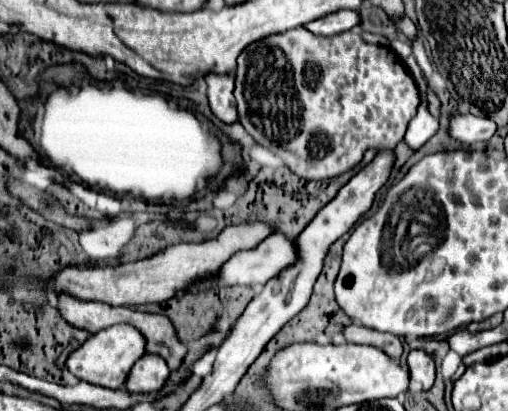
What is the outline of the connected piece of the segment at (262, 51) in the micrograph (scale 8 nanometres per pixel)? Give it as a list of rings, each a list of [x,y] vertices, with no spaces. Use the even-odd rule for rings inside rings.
[[[299,27],[299,29],[291,29],[285,33],[277,33],[277,35],[269,35],[267,39],[259,39],[257,43],[251,43],[251,47],[247,47],[247,51],[243,51],[243,55],[239,55],[237,59],[237,71],[235,71],[237,79],[235,79],[235,99],[237,99],[237,109],[239,109],[239,121],[245,127],[245,131],[263,147],[271,149],[275,155],[279,155],[285,165],[297,173],[303,179],[333,179],[343,175],[345,171],[353,169],[355,165],[361,163],[363,155],[367,149],[377,147],[377,149],[389,149],[393,151],[395,145],[403,139],[409,121],[415,117],[417,107],[421,103],[419,97],[419,89],[413,81],[413,77],[407,73],[407,67],[403,65],[403,61],[393,53],[393,49],[383,47],[383,45],[371,45],[367,43],[361,33],[355,31],[343,31],[343,35],[331,35],[331,37],[321,37],[321,35],[313,35],[307,29]]]

